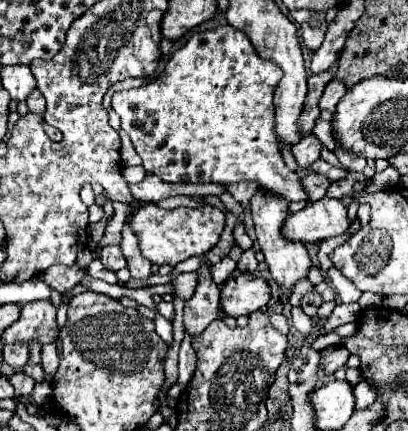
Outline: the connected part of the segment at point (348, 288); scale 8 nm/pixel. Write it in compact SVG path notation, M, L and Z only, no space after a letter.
M332 265L330 271L328 271L328 281L330 281L330 285L336 289L338 299L340 299L342 303L354 303L354 301L358 301L360 295L362 295L362 293L356 289L356 285L354 285L352 281L344 279L334 265Z

